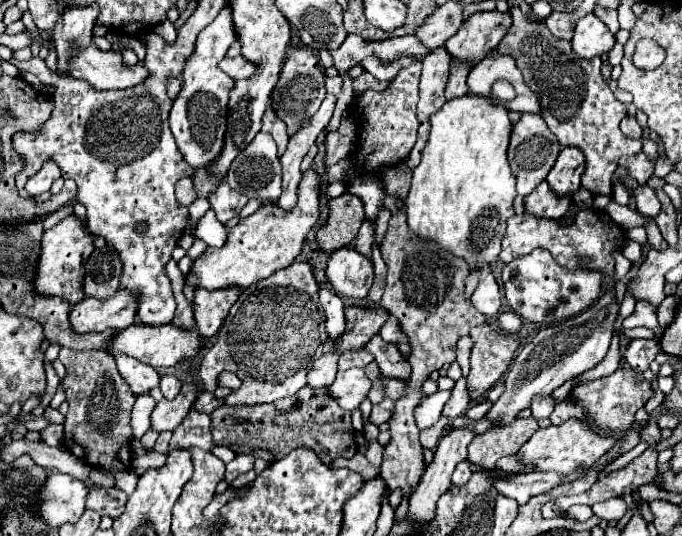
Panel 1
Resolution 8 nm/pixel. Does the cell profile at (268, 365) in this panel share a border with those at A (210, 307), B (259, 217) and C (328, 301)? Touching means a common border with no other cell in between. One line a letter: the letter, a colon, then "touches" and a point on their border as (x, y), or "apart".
A: touches (229, 312)
B: touches (271, 274)
C: touches (324, 313)

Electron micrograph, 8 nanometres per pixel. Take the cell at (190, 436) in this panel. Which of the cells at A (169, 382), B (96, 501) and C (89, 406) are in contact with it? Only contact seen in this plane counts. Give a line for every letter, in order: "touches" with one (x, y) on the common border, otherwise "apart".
A: apart
B: apart
C: apart

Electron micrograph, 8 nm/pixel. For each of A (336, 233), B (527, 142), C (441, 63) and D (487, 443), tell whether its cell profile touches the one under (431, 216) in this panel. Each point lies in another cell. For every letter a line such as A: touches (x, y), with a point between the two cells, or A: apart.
A: apart
B: touches (508, 161)
C: touches (428, 133)
D: apart

